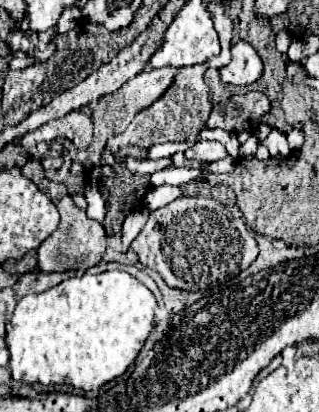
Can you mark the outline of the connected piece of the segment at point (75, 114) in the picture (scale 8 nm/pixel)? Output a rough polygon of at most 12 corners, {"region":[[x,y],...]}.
{"region":[[80,111],[50,121],[18,143],[32,157],[40,141],[70,139],[78,149],[92,141],[92,119]]}

